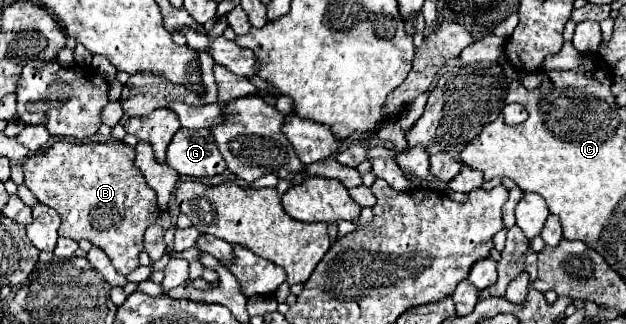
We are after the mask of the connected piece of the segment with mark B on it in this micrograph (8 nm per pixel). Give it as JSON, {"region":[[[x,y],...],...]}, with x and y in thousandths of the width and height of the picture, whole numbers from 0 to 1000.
{"region":[[[91,435],[69,472],[43,485],[37,503],[40,571],[53,590],[62,627],[94,657],[94,725],[120,744],[145,744],[171,781],[181,824],[196,849],[206,849],[222,824],[232,707],[254,670],[251,602],[212,515],[212,491],[216,460],[193,435]]]}

